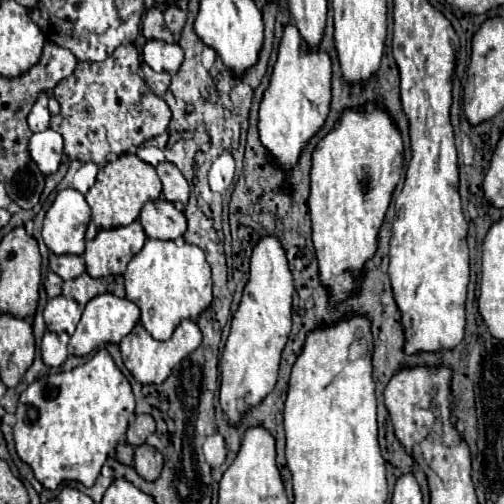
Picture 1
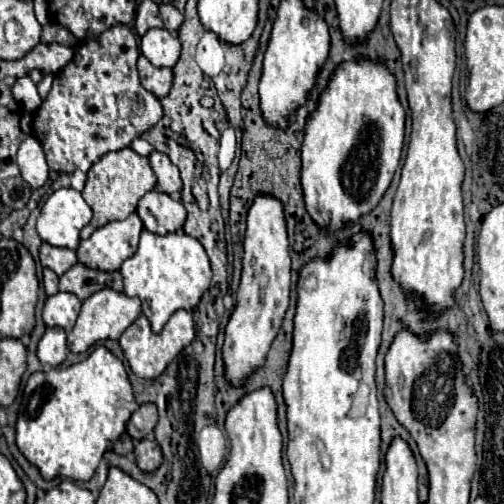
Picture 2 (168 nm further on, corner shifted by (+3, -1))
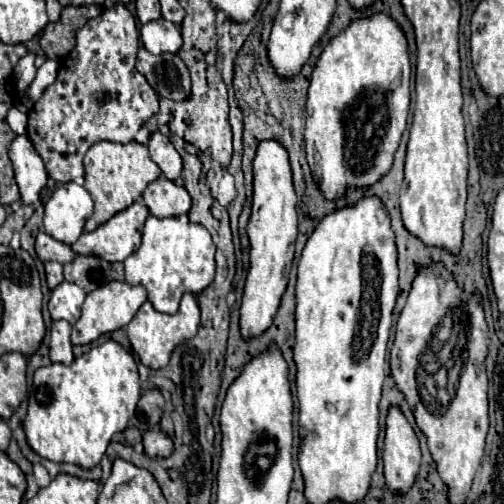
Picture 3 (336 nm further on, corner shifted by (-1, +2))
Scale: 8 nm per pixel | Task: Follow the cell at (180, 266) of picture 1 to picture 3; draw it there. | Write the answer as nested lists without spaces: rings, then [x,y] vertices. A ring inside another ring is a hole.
[[[148,217],[142,229],[142,245],[126,261],[126,283],[144,285],[148,291],[148,301],[160,313],[176,313],[180,297],[184,293],[202,293],[214,279],[214,243],[206,227],[190,223],[180,217],[156,219]]]

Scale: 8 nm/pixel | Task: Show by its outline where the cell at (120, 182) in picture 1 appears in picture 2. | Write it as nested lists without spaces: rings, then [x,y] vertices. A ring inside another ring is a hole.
[[[124,148],[124,150],[116,150],[116,152],[108,152],[104,154],[96,164],[92,164],[92,168],[88,170],[88,178],[86,178],[86,186],[82,190],[84,200],[88,202],[88,206],[92,208],[94,216],[90,220],[88,226],[82,228],[80,238],[86,240],[96,228],[112,222],[112,220],[124,220],[128,218],[134,210],[138,200],[150,192],[156,186],[156,176],[150,168],[150,162],[146,156],[136,154],[132,148]]]

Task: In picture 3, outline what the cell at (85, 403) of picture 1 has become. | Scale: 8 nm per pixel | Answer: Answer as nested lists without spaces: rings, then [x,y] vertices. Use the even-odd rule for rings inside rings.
[[[108,339],[74,359],[72,365],[52,363],[34,373],[24,419],[26,441],[44,459],[92,469],[106,453],[112,435],[126,429],[138,399],[140,381],[136,361],[122,345]]]

